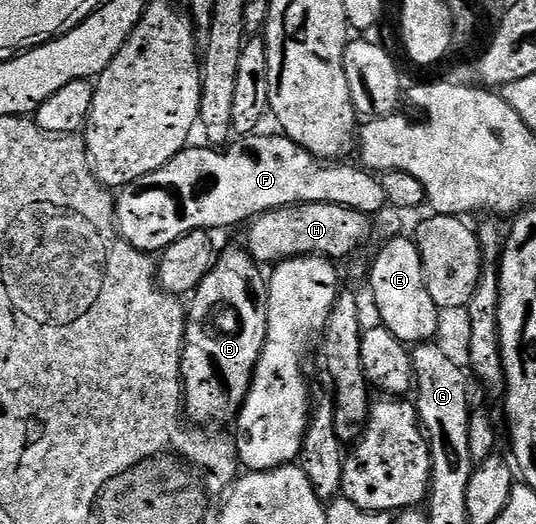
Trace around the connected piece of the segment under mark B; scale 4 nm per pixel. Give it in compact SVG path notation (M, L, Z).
M243 247L225 252L223 249L191 300L192 305L186 308L184 357L180 360L182 408L193 425L231 425L248 397L248 387L268 337L265 269Z

